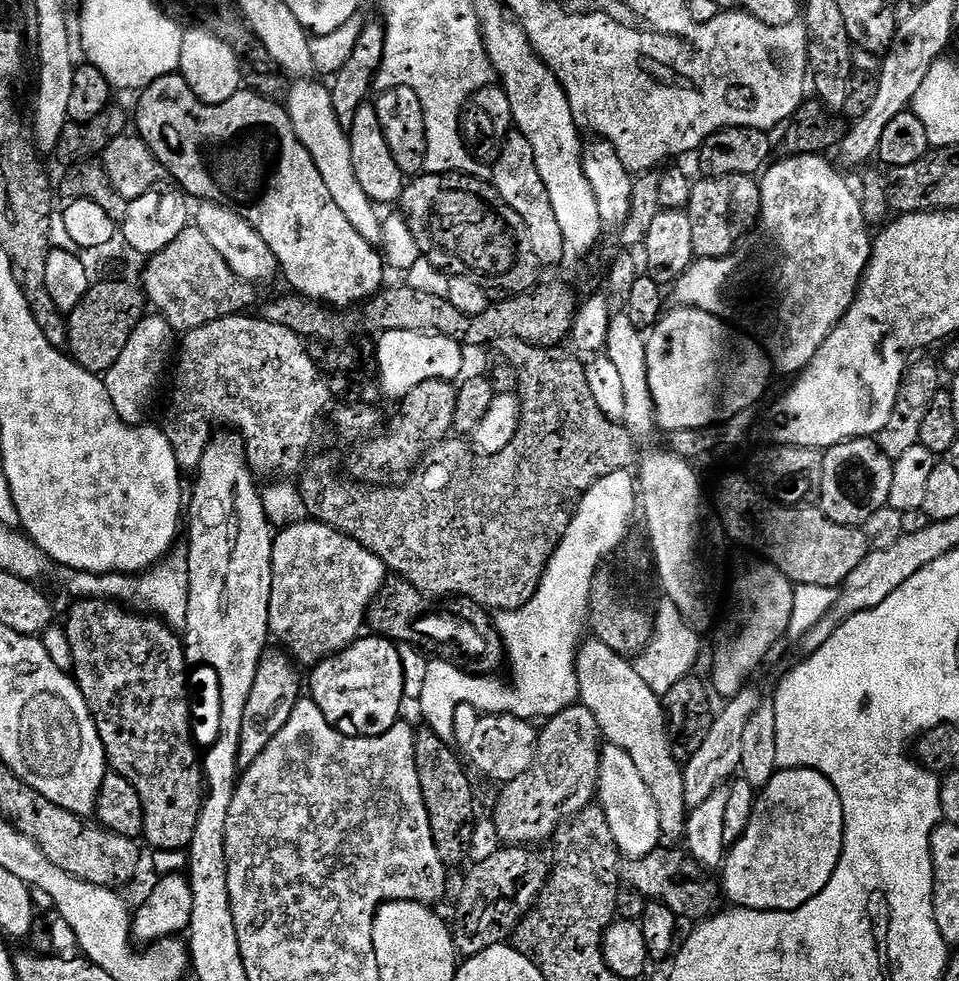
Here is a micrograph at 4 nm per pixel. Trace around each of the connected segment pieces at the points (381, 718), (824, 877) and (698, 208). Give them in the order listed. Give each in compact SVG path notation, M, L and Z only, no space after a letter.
M361 635L348 648L341 650L335 656L328 656L319 664L315 665L310 672L312 673L312 692L310 692L310 699L318 706L318 710L322 710L322 714L326 718L328 725L331 728L335 728L337 732L341 732L343 736L381 736L382 734L386 734L386 730L393 728L401 719L400 707L404 704L404 660L400 657L399 650L392 645L395 643L387 635L372 635L376 636Z
M781 768L776 771L774 778L770 778L766 787L759 789L753 806L753 814L749 820L749 825L746 826L744 836L727 849L722 865L722 873L724 872L724 880L722 879L723 895L729 905L737 908L749 908L763 912L793 912L798 910L803 904L810 902L810 898L814 898L818 894L822 894L822 890L826 890L826 882L830 882L830 878L840 861L843 845L844 815L842 814L842 802L838 798L838 790L834 790L834 786L822 773L816 772L812 768Z
M730 174L729 176L704 176L692 186L690 202L686 209L694 237L696 256L702 260L717 260L726 256L726 250L736 249L760 223L760 186L756 176Z

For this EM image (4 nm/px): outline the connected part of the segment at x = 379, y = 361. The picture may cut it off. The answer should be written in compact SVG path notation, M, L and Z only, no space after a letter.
M390 330L379 337L376 344L376 368L380 371L378 377L379 391L389 396L393 402L399 402L404 399L414 386L422 386L422 382L431 380L450 380L455 381L456 375L464 368L465 349L456 340L451 340L445 336L438 336L426 332L411 332L410 330Z

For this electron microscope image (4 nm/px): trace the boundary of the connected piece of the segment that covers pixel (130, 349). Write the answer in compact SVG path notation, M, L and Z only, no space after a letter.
M159 314L145 315L138 322L134 334L130 334L130 342L126 342L126 350L118 354L118 362L110 366L110 370L103 373L104 385L108 387L110 402L114 402L114 410L123 420L133 426L145 423L148 411L160 392L160 383L164 380L164 371L169 371L170 361L174 356L173 328L163 316Z

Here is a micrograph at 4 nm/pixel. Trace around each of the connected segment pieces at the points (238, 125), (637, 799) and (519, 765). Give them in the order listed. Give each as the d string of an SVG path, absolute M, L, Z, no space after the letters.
M179 74L158 78L149 88L143 89L139 96L140 101L136 104L136 116L134 112L135 131L140 139L146 142L146 146L150 146L150 150L158 158L158 162L162 162L165 173L171 179L173 176L177 180L173 181L189 197L195 198L197 196L197 201L200 202L223 204L224 207L231 208L232 211L238 213L246 222L250 222L250 226L254 226L258 230L258 234L262 234L268 249L276 255L279 271L282 273L282 276L288 279L288 284L292 287L289 289L293 293L306 296L310 300L318 300L321 304L331 306L337 310L348 310L344 308L350 307L351 304L363 305L385 287L385 259L377 249L377 253L372 249L375 248L373 241L362 238L362 234L358 234L358 230L354 230L354 226L350 226L350 222L346 219L346 214L342 214L342 210L338 210L338 205L334 203L334 198L330 198L330 190L326 190L326 182L322 182L322 174L318 174L318 166L314 166L314 158L310 158L306 146L302 146L302 142L298 142L298 134L294 134L294 126L291 118L288 117L287 107L280 105L279 108L275 99L259 96L257 92L251 90L235 92L230 99L221 104L203 104L190 90L186 78Z
M605 743L600 750L598 804L606 814L606 822L610 822L610 834L614 834L617 848L628 860L640 859L661 847L658 806L654 806L650 788L642 782L642 774L638 774L638 766L634 766L630 754L610 743Z
M469 704L458 706L454 714L454 730L456 731L454 744L462 753L463 759L469 765L480 763L481 770L490 779L500 780L501 785L509 784L514 778L518 778L518 774L526 774L526 770L530 770L534 762L537 729L529 721L519 720L517 716L496 714L491 717L492 733L485 738L484 745L480 748L480 720L482 720L482 713L477 708L471 708Z

